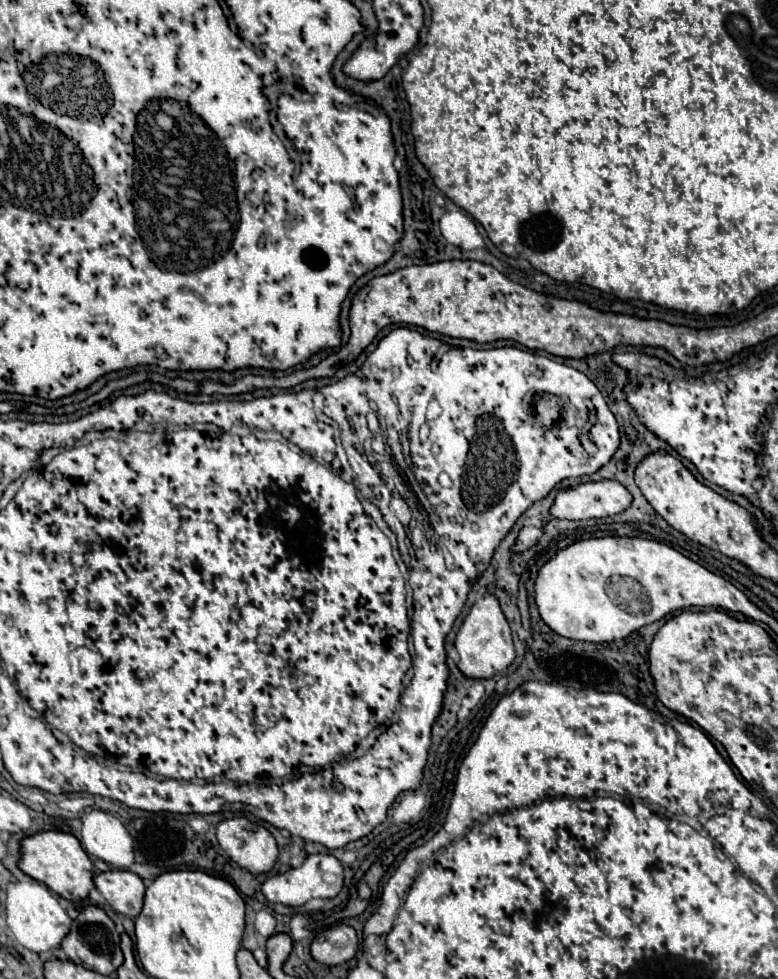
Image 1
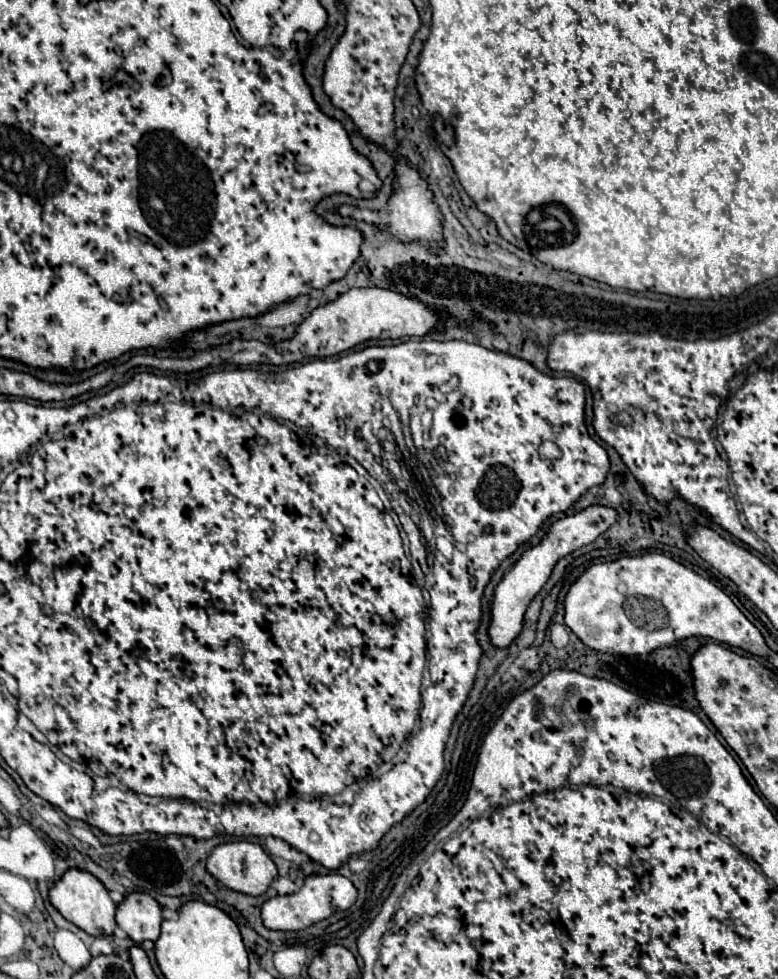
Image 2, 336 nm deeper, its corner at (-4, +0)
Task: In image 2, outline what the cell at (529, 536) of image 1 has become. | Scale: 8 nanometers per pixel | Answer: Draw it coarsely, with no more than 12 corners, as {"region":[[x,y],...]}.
{"region":[[588,506],[550,524],[494,590],[488,636],[508,648],[554,564],[616,522]]}

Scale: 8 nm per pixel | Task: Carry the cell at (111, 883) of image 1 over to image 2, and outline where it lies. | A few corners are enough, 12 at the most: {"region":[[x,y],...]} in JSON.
{"region":[[130,892],[116,922],[136,944],[160,936],[160,904]]}

